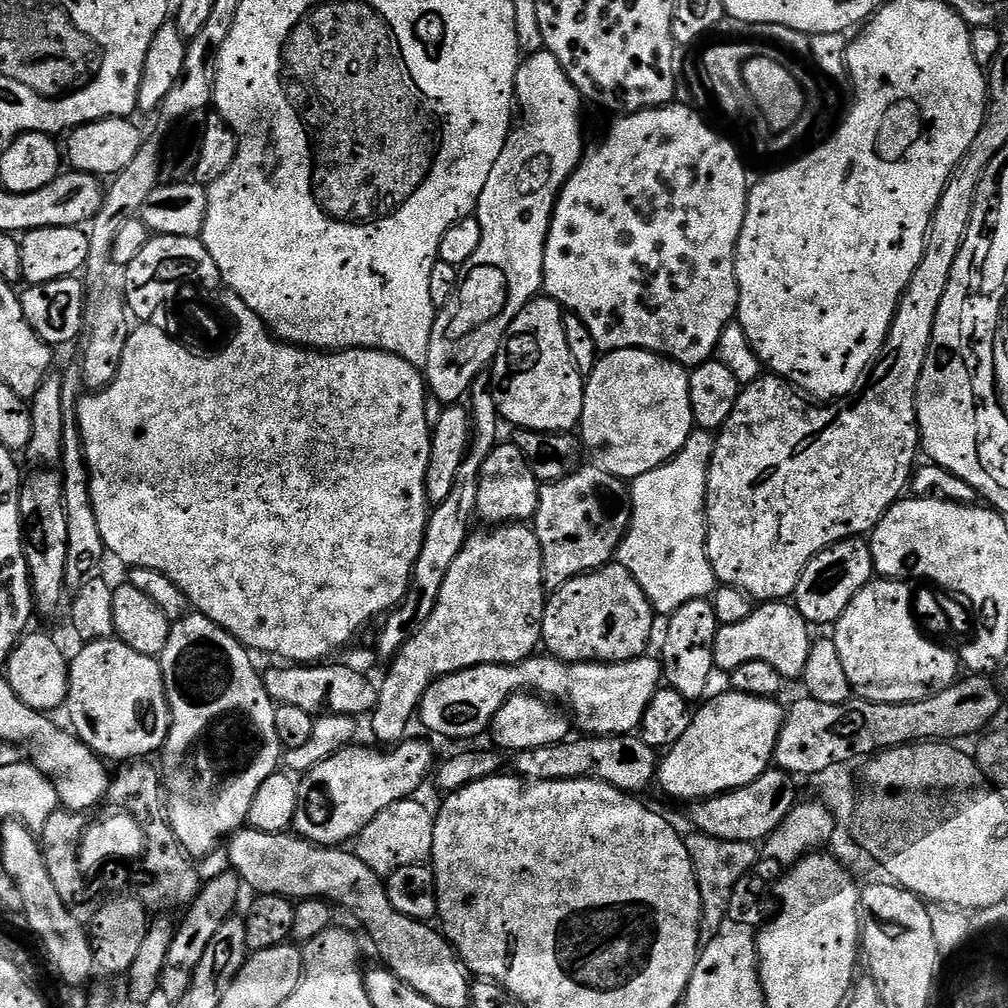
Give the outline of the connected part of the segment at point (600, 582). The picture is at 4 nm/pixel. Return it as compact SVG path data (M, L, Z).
M613 562L597 568L595 572L576 576L547 597L542 622L542 644L555 659L569 664L622 664L625 660L633 660L649 651L648 643L652 640L652 627L656 623L658 617L653 612L652 604L646 598L642 586L634 582L630 570Z

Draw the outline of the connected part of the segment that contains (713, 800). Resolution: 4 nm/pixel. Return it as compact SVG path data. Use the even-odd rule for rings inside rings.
M769 770L745 788L725 792L722 796L710 796L691 805L692 828L706 836L722 838L730 842L756 844L771 836L772 831L788 817L790 810L798 803L796 797L797 781L787 772Z

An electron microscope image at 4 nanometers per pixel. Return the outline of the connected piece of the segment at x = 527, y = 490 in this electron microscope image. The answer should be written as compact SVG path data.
M497 443L496 449L486 458L480 471L480 485L478 486L479 519L488 521L492 526L503 526L509 522L528 522L536 515L536 507L540 501L541 485L536 475L530 470L522 450L516 448L515 443Z

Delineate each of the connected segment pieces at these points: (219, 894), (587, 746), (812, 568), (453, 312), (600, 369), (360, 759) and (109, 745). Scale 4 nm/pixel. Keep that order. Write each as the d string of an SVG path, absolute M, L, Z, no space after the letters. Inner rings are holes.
M225 870L221 876L205 883L196 894L192 904L187 905L184 921L178 924L174 938L170 942L170 954L166 954L166 967L160 975L159 991L169 1002L181 1000L190 990L190 982L194 978L194 970L198 962L202 962L202 954L206 954L206 946L210 946L210 938L218 934L218 926L226 922L233 915L236 908L236 899L240 896L242 881L235 872Z
M629 734L626 736L584 736L575 740L569 738L560 744L551 744L534 748L527 752L515 753L515 775L525 782L537 780L600 780L603 784L609 784L619 792L629 794L644 794L648 787L653 787L658 776L658 752L657 749L646 746L646 742L639 735Z
M860 538L842 540L822 550L806 566L794 593L794 607L809 625L835 625L842 618L846 606L854 602L854 598L870 583L873 576L871 547Z
M543 50L521 59L516 75L516 104L518 123L509 132L506 146L498 162L494 162L494 170L490 170L490 178L486 178L486 186L476 204L474 215L480 223L482 242L478 242L478 250L474 250L463 269L464 281L460 289L453 294L452 301L445 308L443 305L437 311L434 330L430 334L430 350L426 354L422 375L427 391L444 406L459 405L463 401L460 399L463 396L465 399L471 393L480 378L476 376L483 372L485 375L495 361L514 318L518 318L521 310L541 295L544 286L544 251L552 225L552 212L564 183L571 178L572 171L586 155L584 124L580 121L582 97L574 82L570 82L566 70L562 70L562 62L558 62L554 54Z
M641 348L601 355L595 370L586 377L582 418L578 425L578 435L583 447L587 455L588 452L592 455L591 463L606 470L606 474L631 482L675 458L694 431L689 375L689 369L684 365Z
M411 738L405 739L403 742L389 747L387 750L381 750L376 748L356 748L357 746L349 746L338 754L334 754L330 758L326 758L322 762L318 762L318 766L314 766L309 772L303 773L299 777L296 789L298 790L298 806L296 807L296 813L292 819L292 828L295 835L299 836L302 840L309 840L311 844L317 846L344 846L348 843L355 841L356 837L360 835L360 832L364 827L374 819L378 814L382 814L382 810L386 810L386 806L394 806L394 802L399 800L407 800L417 795L416 791L424 784L424 779L431 777L434 772L434 760L432 764L432 748L424 740L411 740Z
M115 638L107 640L96 640L85 643L80 653L75 657L71 657L68 665L68 703L66 705L66 713L68 712L68 720L71 731L80 737L80 741L87 748L91 748L97 756L105 761L111 762L131 762L141 758L151 757L151 752L159 753L164 747L166 738L168 737L168 729L172 727L172 715L168 713L168 699L166 698L166 690L164 689L164 679L162 678L162 670L160 669L160 661L155 656L147 656L146 654L138 654L138 650L130 650L130 646L126 646Z

